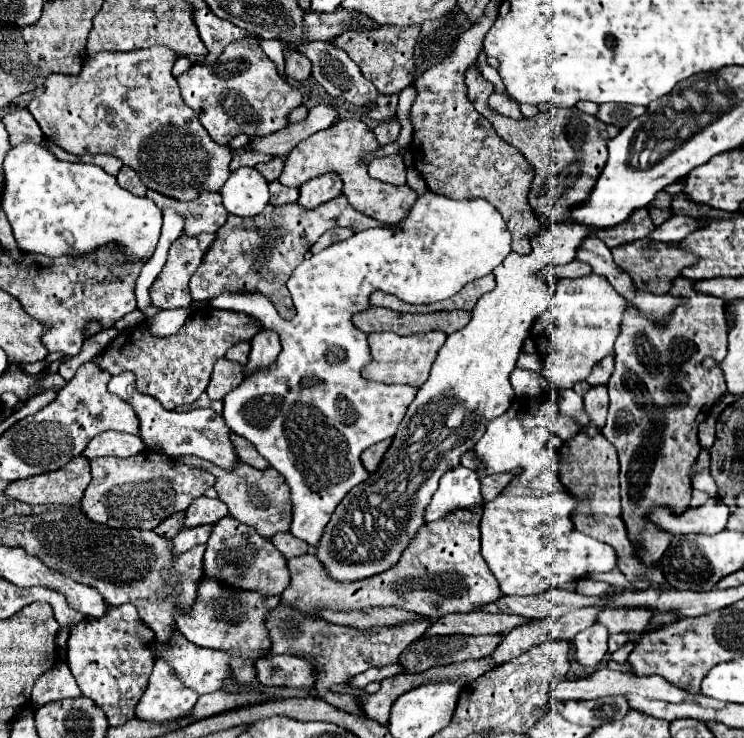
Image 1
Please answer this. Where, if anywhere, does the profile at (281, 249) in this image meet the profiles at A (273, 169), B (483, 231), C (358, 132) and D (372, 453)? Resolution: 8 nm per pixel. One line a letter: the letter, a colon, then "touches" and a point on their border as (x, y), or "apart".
A: apart
B: touches (267, 296)
C: touches (366, 214)
D: apart

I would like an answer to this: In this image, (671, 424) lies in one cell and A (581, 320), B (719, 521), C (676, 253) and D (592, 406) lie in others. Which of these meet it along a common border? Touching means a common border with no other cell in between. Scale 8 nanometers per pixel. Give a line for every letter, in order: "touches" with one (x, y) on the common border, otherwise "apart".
A: touches (620, 328)
B: touches (668, 509)
C: touches (671, 284)
D: touches (608, 407)

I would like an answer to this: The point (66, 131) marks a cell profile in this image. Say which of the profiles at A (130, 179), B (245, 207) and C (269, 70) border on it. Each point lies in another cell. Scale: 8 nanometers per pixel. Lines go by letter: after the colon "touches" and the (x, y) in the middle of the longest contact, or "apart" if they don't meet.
A: touches (137, 175)
B: touches (225, 181)
C: touches (197, 116)

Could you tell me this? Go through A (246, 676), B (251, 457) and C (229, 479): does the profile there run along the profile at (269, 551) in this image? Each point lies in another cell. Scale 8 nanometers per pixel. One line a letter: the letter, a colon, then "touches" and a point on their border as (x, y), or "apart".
A: touches (240, 589)
B: apart
C: touches (250, 526)

